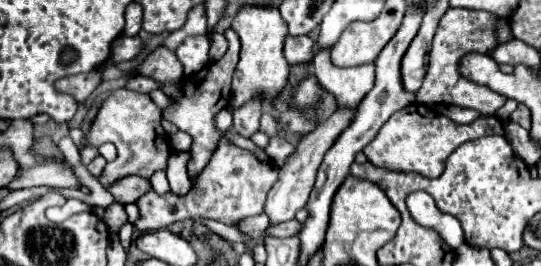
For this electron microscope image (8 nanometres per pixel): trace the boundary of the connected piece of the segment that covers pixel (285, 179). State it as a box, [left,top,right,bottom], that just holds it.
[264,109,354,223]

